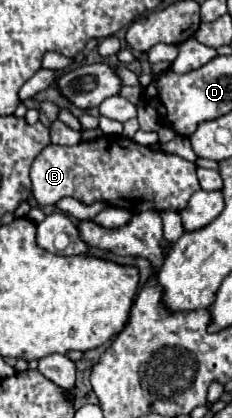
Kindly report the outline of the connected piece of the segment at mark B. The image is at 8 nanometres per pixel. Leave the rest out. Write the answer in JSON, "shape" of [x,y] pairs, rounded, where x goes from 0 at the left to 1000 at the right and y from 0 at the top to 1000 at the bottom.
{"shape":[[[448,323],[319,352],[207,347],[155,376],[129,423],[138,467],[172,495],[233,490],[267,471],[319,471],[362,486],[431,476],[560,510],[603,510],[629,500],[784,505],[819,467],[862,452],[836,390],[767,371],[595,347],[569,333],[509,323]]]}

